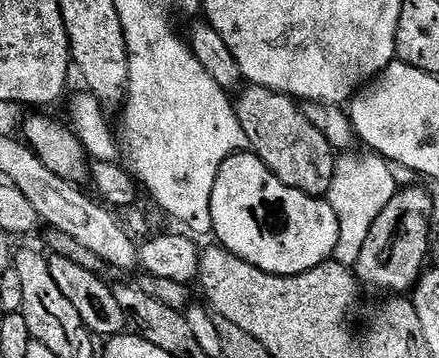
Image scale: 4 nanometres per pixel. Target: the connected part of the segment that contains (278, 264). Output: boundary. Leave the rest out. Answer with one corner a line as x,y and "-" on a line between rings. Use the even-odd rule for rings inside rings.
250,152
229,156
221,164
221,172
217,172
217,180
213,184
211,215
211,229
214,237
219,237
216,238
218,245
270,274
280,274
286,278
304,274
328,261
337,248
337,212
333,212
326,197
315,198
297,188
289,188
256,154

